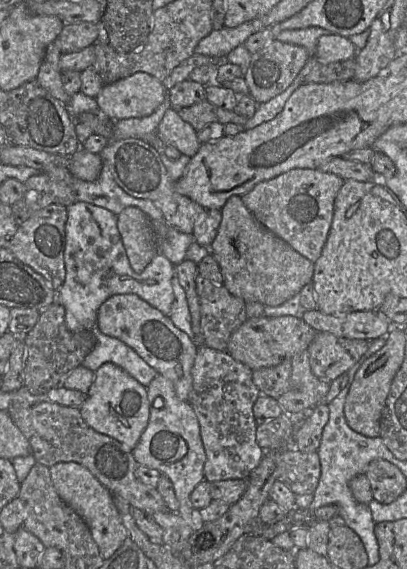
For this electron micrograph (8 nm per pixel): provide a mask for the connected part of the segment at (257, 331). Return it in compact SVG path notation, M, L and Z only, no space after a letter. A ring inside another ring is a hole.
M298 316L248 318L228 341L227 351L251 370L276 366L308 349L316 332Z

